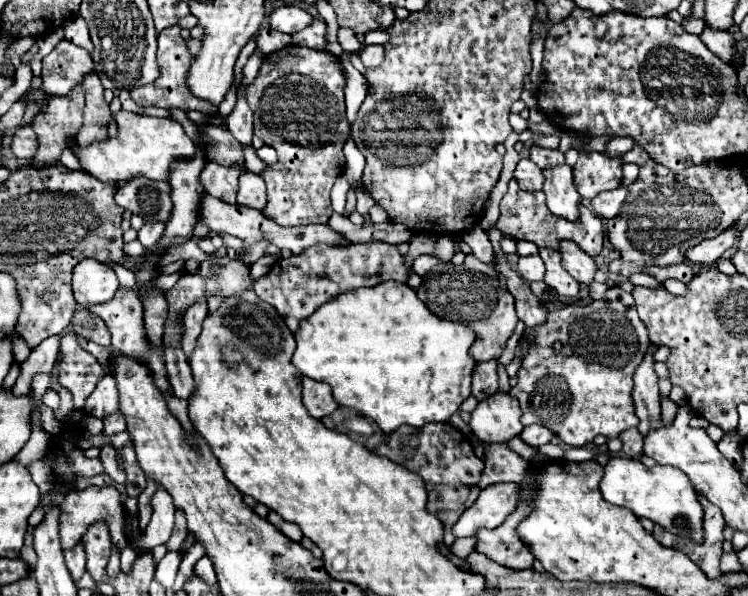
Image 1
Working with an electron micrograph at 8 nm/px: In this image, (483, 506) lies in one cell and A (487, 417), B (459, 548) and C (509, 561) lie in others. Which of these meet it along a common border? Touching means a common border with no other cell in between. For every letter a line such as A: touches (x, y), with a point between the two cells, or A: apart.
A: apart
B: touches (465, 536)
C: touches (500, 523)

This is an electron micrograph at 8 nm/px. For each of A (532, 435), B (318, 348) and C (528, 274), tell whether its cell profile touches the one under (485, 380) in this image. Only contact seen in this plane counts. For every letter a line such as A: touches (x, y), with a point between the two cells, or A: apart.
A: apart
B: touches (471, 377)
C: apart

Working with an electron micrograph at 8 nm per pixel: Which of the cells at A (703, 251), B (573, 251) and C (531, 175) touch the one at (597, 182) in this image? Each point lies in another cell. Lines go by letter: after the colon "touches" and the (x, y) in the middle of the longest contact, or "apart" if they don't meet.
A: apart
B: apart
C: apart

